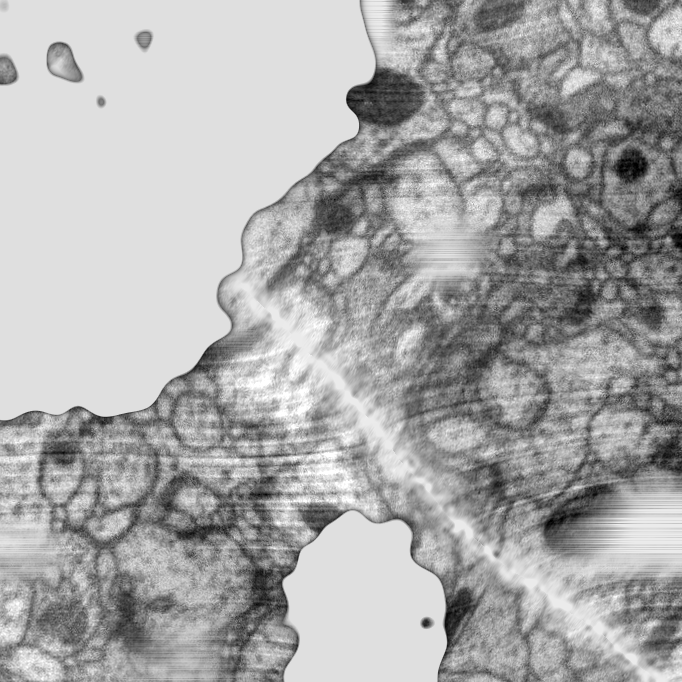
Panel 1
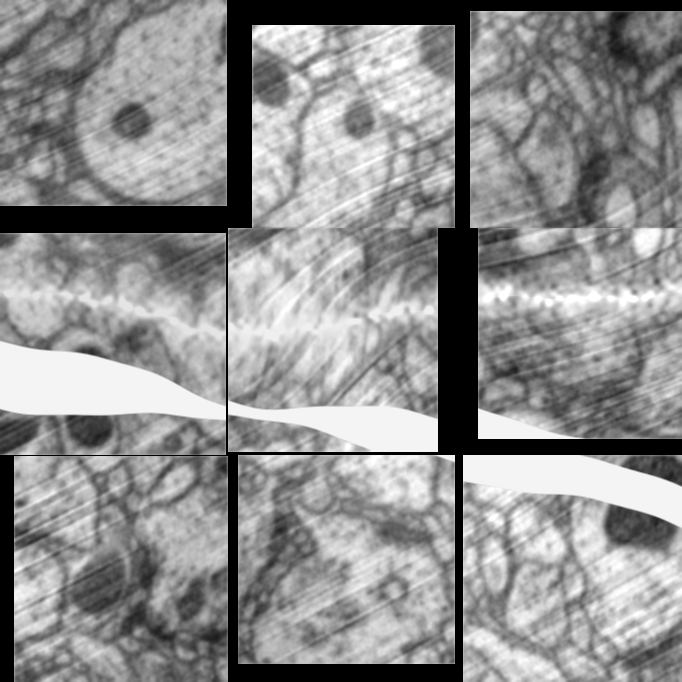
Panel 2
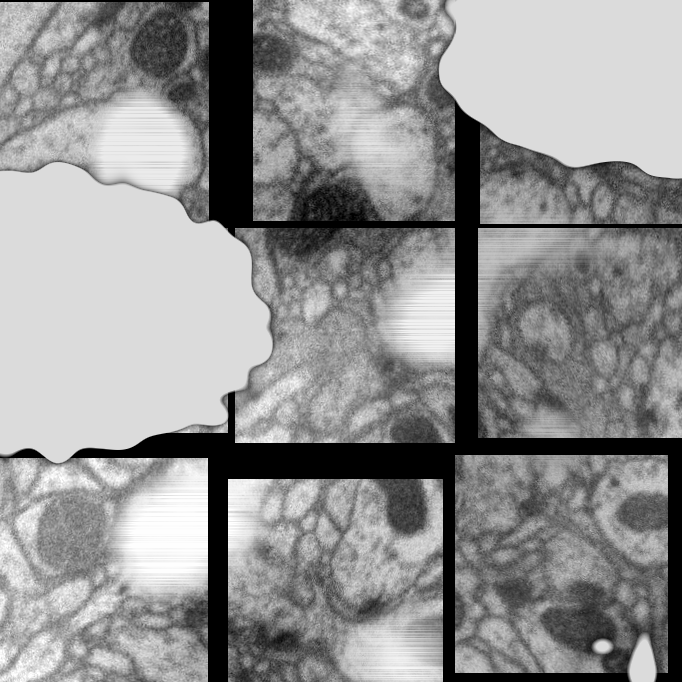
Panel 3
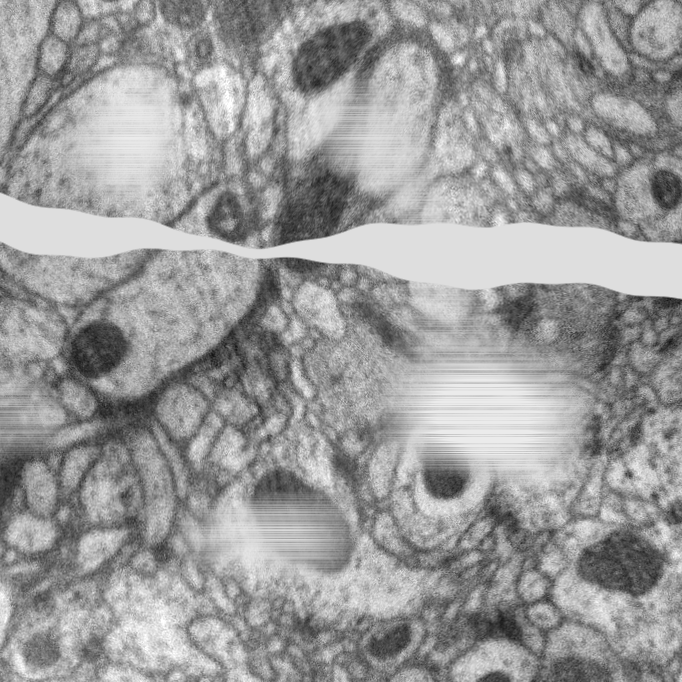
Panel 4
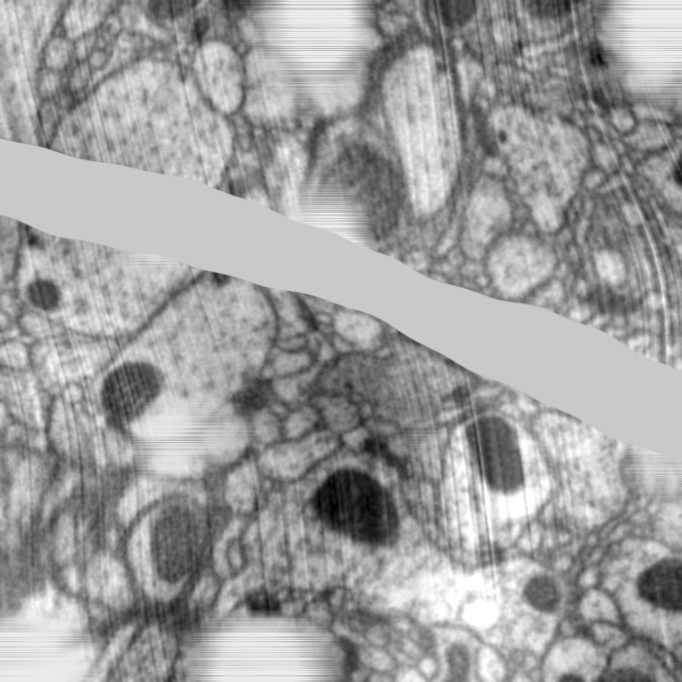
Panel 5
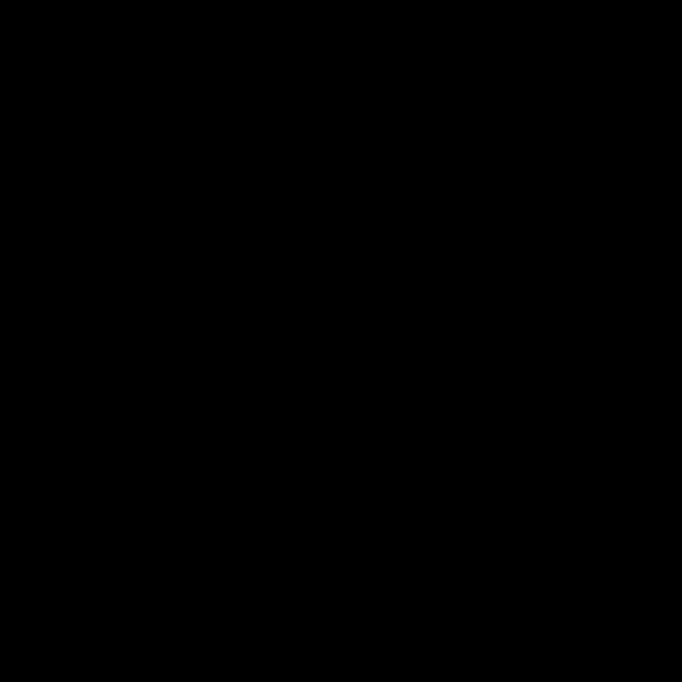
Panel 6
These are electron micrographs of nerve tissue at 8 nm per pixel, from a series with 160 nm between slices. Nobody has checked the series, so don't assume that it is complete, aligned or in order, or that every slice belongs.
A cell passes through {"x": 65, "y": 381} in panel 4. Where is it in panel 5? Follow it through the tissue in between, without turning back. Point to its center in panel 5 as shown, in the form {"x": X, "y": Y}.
{"x": 123, "y": 452}

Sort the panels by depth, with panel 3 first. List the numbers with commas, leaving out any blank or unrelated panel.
3, 5, 4, 1, 2

